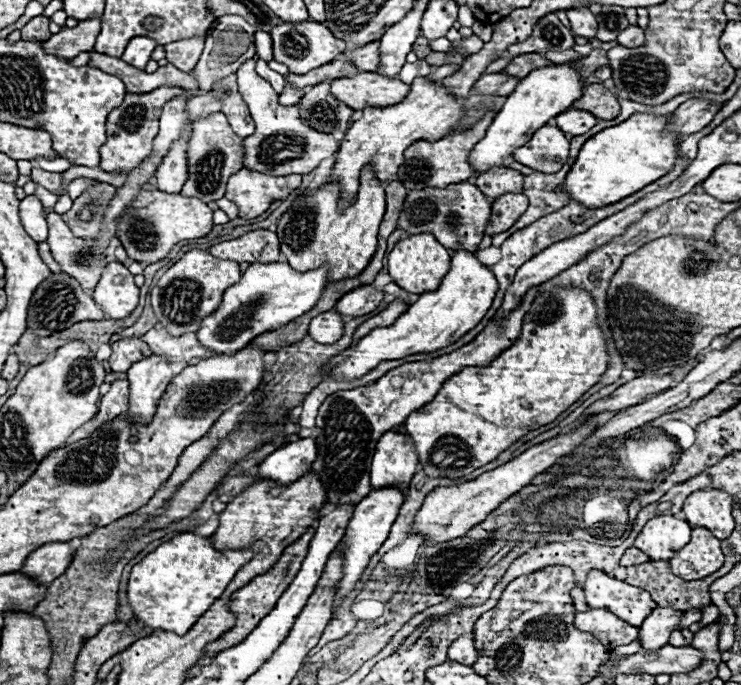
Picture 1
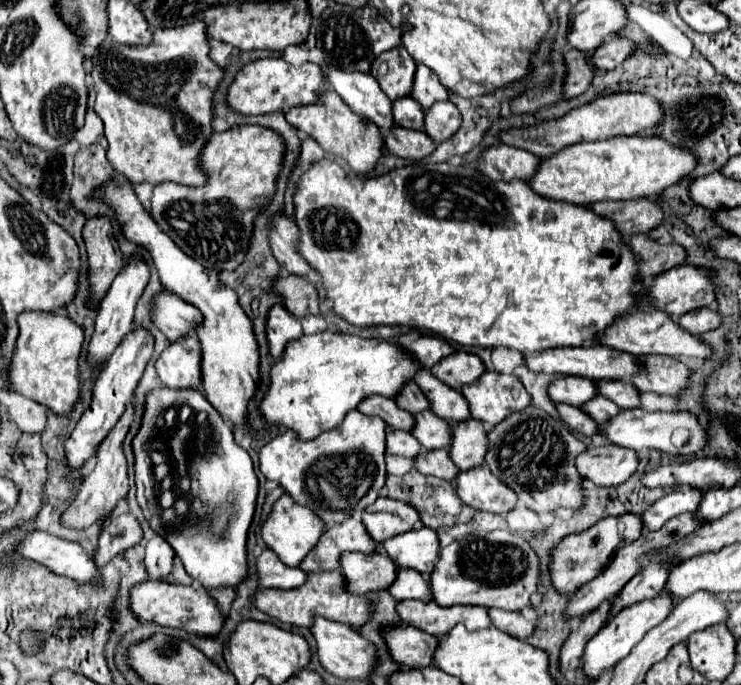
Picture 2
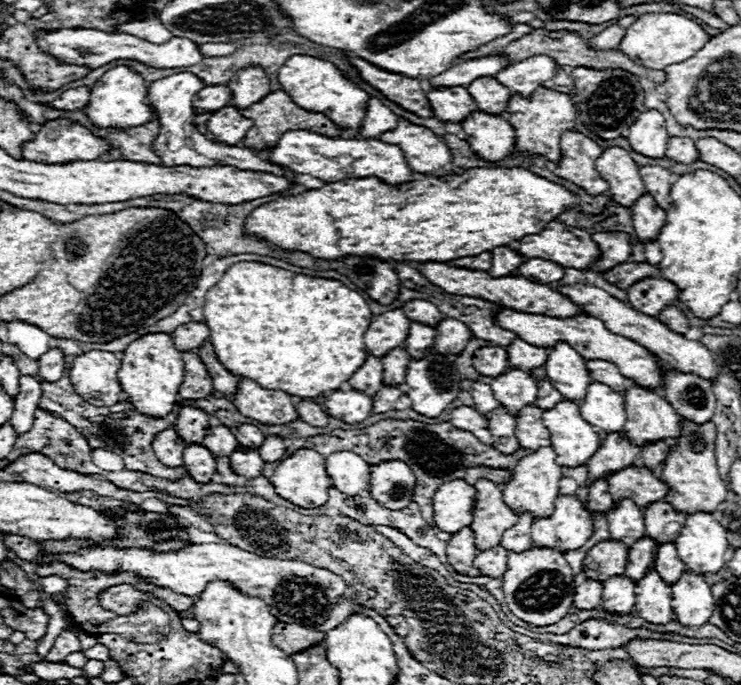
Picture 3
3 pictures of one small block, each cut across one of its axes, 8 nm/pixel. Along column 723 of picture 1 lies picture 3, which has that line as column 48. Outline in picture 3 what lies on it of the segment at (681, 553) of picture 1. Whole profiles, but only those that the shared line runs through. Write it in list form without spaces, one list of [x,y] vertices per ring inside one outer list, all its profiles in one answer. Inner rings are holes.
[[[2,532],[4,546],[12,550],[18,558],[26,562],[36,564],[50,564],[52,560],[62,560],[64,564],[72,566],[80,572],[104,572],[104,574],[118,574],[118,572],[134,572],[136,576],[144,578],[150,584],[156,584],[160,588],[170,588],[176,594],[184,596],[198,596],[208,582],[214,580],[228,580],[228,584],[234,584],[240,592],[246,592],[250,596],[262,596],[268,606],[272,606],[272,614],[286,624],[322,624],[332,606],[336,604],[336,598],[342,596],[346,590],[346,582],[324,568],[314,568],[310,564],[298,562],[298,560],[276,560],[276,558],[262,558],[252,552],[244,552],[240,548],[228,546],[224,542],[208,542],[208,544],[190,544],[186,548],[180,548],[178,552],[152,552],[146,548],[102,548],[102,546],[90,546],[86,550],[78,552],[62,552],[58,556],[54,554],[42,554],[42,544],[38,540],[30,540],[26,536]]]

